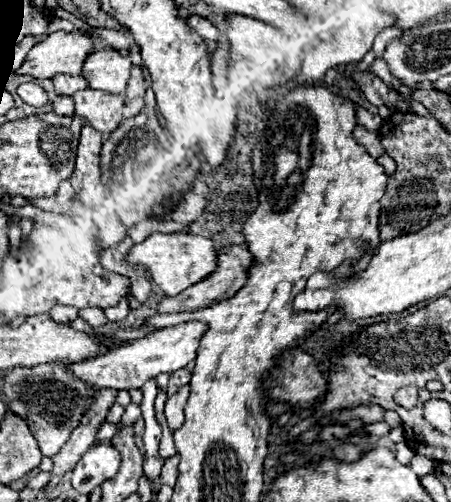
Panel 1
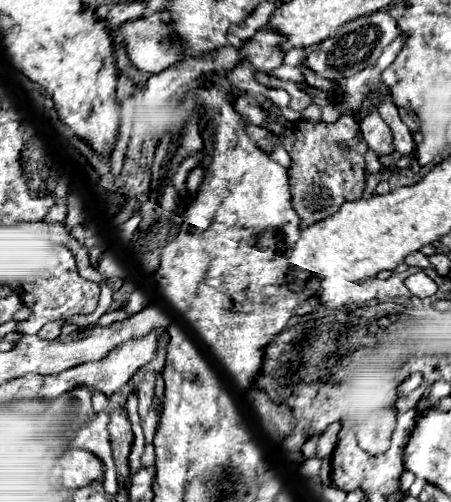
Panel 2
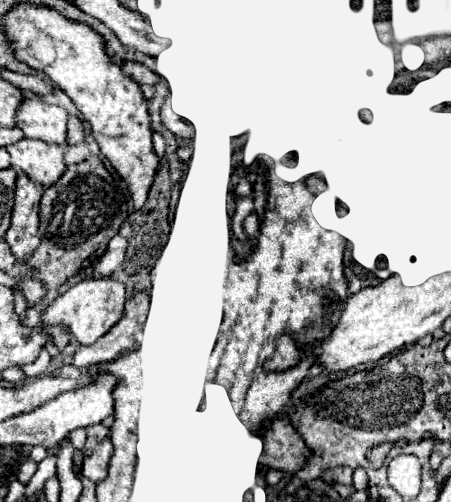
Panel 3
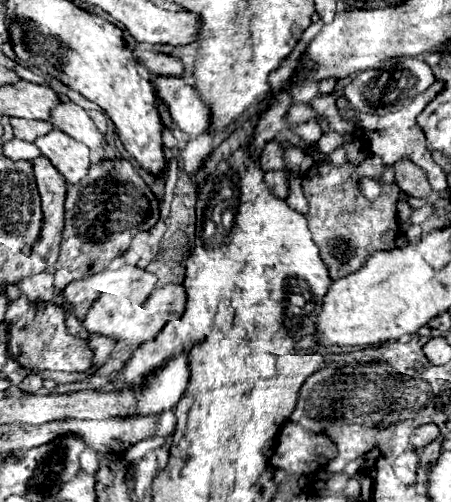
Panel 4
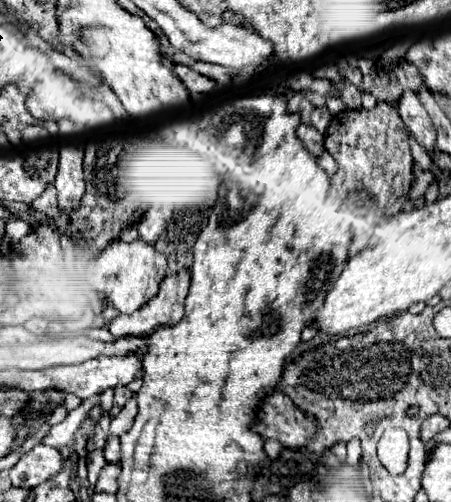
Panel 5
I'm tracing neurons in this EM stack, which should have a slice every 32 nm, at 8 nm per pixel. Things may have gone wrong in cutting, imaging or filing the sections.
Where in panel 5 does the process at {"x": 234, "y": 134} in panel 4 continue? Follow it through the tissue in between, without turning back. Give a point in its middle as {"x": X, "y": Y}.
{"x": 298, "y": 8}

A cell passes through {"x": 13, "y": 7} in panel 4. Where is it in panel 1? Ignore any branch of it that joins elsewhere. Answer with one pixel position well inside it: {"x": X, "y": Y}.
{"x": 178, "y": 60}

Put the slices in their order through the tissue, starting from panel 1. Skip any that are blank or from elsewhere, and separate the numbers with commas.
1, 3, 5, 2, 4

